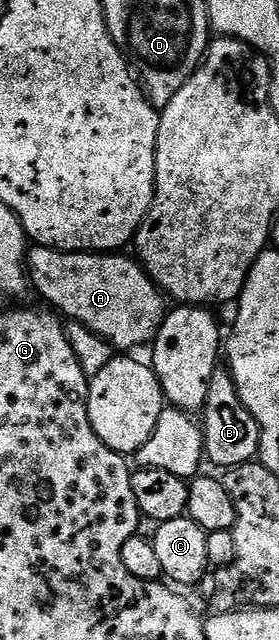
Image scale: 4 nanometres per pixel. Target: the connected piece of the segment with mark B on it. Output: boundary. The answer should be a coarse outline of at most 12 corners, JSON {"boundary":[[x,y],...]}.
{"boundary":[[227,367],[210,378],[203,416],[209,465],[257,459],[260,427]]}

